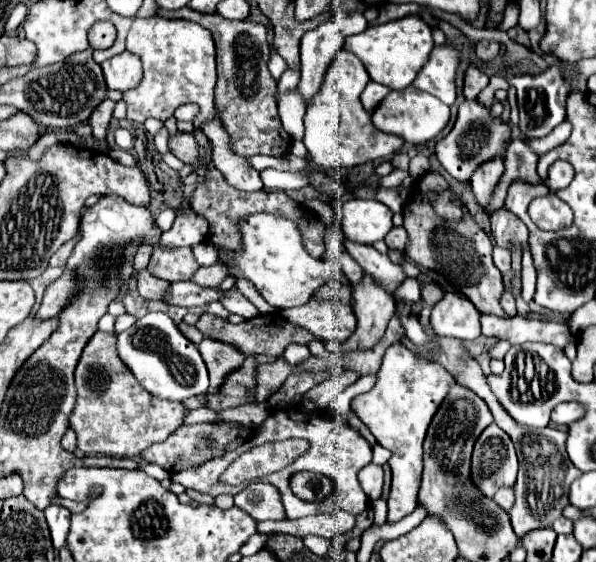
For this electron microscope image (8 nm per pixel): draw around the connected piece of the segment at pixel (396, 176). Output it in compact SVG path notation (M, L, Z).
M394 169L390 175L386 175L382 179L382 185L384 187L398 187L402 183L402 179L406 179L410 173L408 171L402 171L402 169Z

